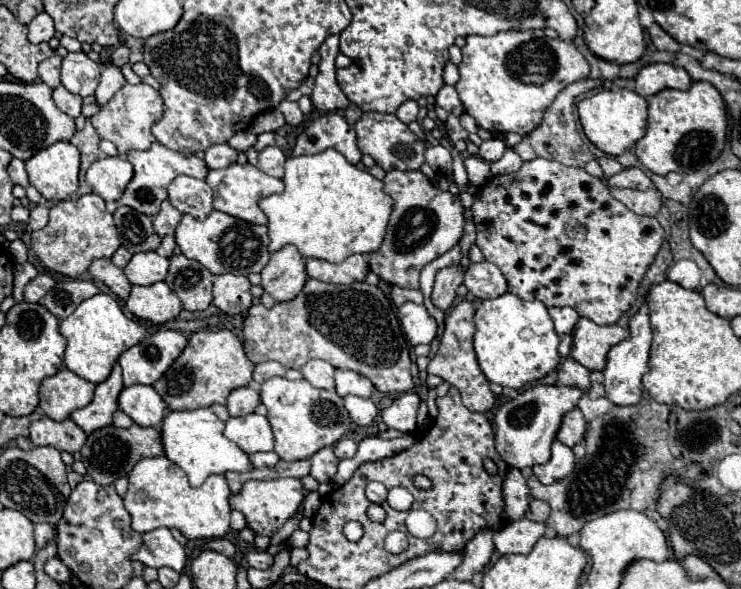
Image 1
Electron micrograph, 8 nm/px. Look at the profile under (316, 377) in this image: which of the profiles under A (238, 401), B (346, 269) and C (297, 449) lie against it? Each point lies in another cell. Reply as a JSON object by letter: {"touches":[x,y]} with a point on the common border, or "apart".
{"A":"apart","B":"apart","C":{"touches":[317,387]}}

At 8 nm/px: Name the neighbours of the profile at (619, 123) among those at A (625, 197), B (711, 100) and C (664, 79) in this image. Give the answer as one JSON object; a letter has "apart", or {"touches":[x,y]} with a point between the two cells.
{"A":"apart","B":{"touches":[646,124]},"C":{"touches":[639,94]}}

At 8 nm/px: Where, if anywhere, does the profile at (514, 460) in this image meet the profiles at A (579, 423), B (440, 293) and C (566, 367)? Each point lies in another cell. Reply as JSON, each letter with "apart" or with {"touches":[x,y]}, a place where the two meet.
{"A":{"touches":[562,419]},"B":"apart","C":{"touches":[571,386]}}

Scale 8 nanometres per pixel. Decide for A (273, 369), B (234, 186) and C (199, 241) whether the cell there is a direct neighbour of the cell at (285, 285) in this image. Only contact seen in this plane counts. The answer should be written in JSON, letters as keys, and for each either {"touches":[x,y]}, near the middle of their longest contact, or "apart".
{"A":"apart","B":"apart","C":{"touches":[266,263]}}

